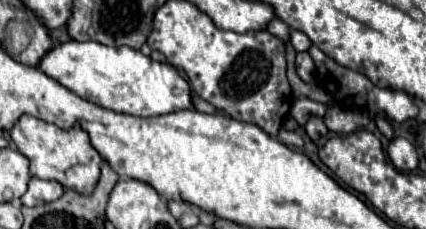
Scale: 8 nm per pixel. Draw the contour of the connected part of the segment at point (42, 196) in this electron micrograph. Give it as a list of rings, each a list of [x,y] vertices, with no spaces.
[[[32,178],[28,182],[26,194],[22,196],[22,204],[24,206],[40,206],[42,202],[54,202],[62,194],[64,194],[64,186],[60,186],[60,182]]]

